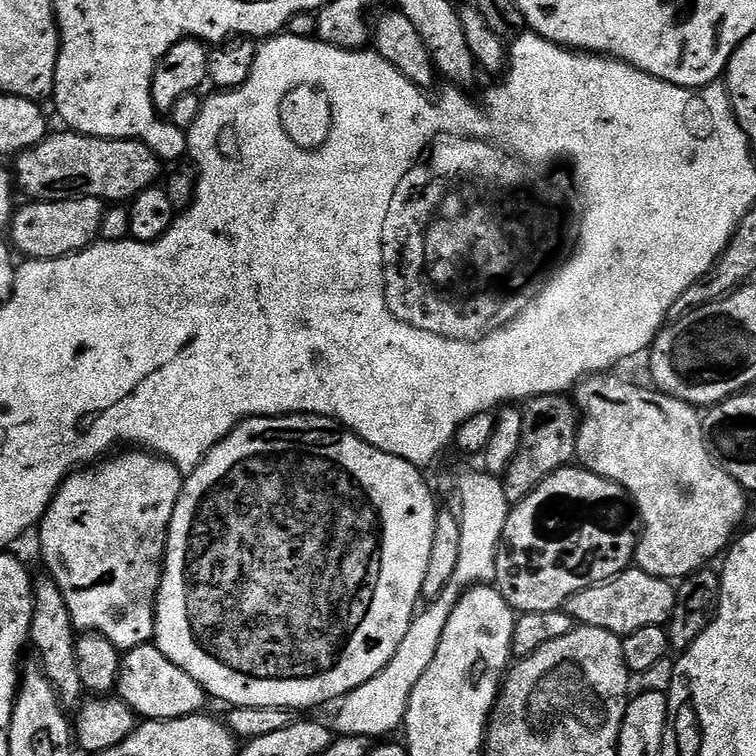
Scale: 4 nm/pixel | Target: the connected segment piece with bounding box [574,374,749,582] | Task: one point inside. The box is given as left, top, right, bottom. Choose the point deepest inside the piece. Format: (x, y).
(653, 444)

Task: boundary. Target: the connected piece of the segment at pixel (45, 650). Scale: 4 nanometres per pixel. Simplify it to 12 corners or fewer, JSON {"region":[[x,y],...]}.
{"region":[[50,578],[32,585],[30,644],[61,705],[81,703],[76,637]]}

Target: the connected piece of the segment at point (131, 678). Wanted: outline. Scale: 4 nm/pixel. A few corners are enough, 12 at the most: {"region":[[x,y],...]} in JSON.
{"region":[[152,642],[123,653],[118,696],[144,720],[195,716],[204,687]]}

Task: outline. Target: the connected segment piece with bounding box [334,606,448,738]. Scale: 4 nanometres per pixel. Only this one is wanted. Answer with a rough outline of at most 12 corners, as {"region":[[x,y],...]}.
{"region":[[421,611],[394,658],[339,701],[336,736],[388,738],[448,612]]}

